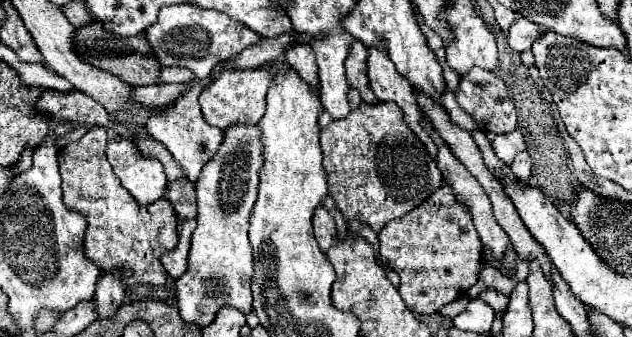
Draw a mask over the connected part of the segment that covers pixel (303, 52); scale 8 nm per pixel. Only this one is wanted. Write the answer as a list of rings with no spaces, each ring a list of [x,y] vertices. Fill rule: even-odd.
[[[294,44],[284,54],[286,62],[312,86],[318,86],[318,66],[310,44]]]

